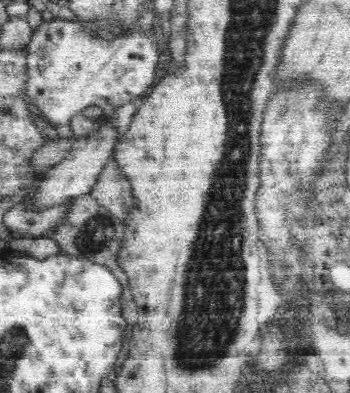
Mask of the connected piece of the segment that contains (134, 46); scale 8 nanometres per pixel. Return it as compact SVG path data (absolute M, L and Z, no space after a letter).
M54 18L54 20L43 22L39 26L32 29L33 33L29 43L26 45L26 85L27 95L29 95L30 100L37 106L37 109L43 113L43 117L47 117L51 121L50 125L69 125L71 118L77 113L82 113L82 111L91 105L95 107L100 107L104 112L109 112L111 108L121 107L129 101L137 102L137 97L145 95L153 85L155 85L155 69L157 69L157 60L159 59L159 53L157 52L157 39L152 30L148 33L144 32L133 32L127 33L124 37L119 37L111 42L113 47L89 47L89 42L97 42L97 39L92 39L85 30L81 30L77 23L70 22L69 20L63 20L61 18Z

